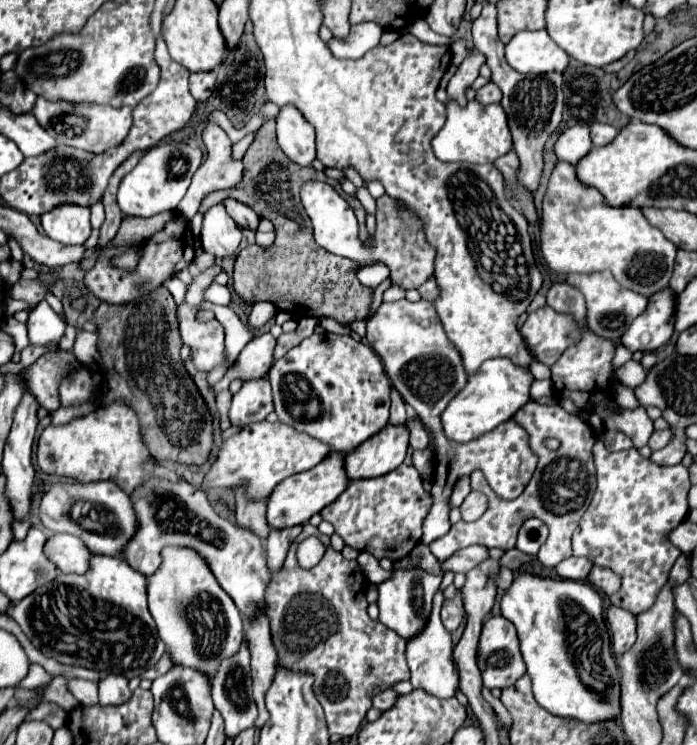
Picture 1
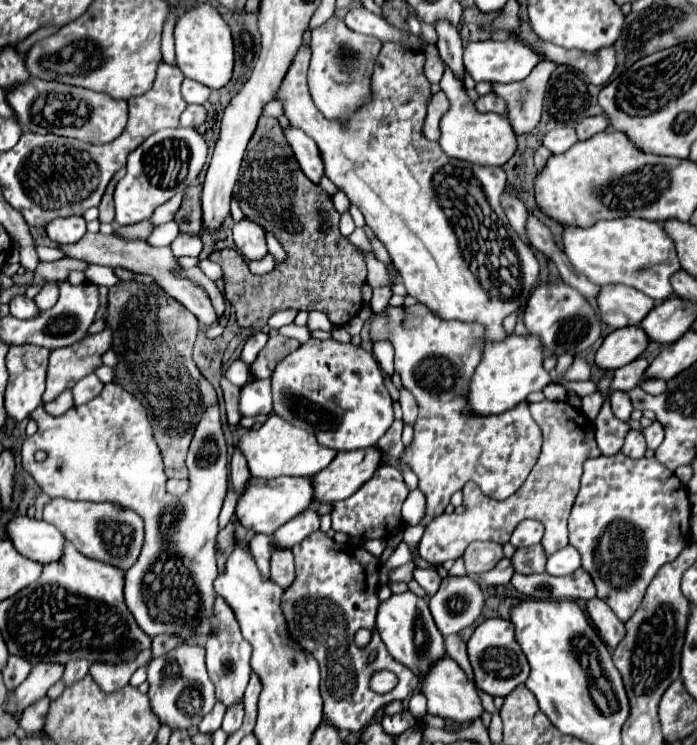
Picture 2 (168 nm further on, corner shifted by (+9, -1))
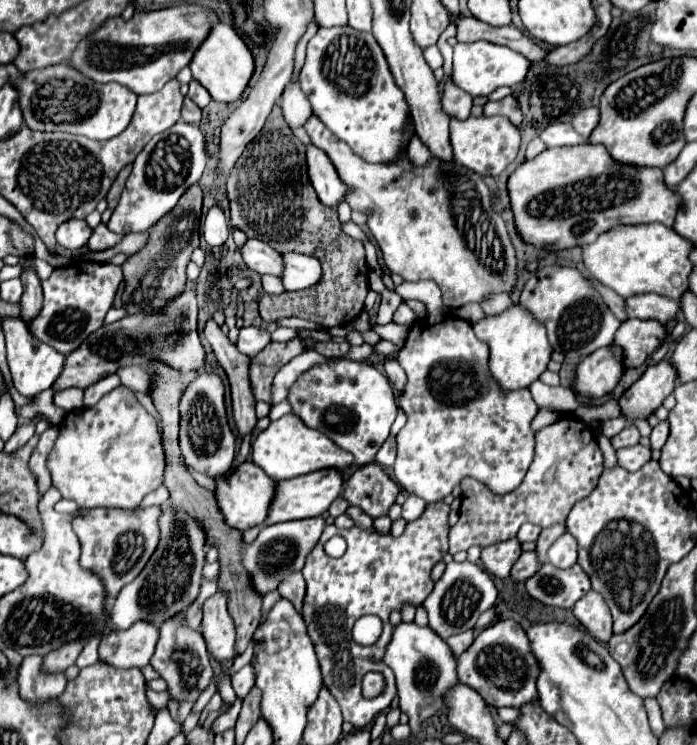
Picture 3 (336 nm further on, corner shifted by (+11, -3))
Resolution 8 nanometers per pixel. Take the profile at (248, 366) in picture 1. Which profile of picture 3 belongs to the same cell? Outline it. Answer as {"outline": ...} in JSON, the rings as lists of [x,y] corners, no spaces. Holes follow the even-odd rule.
{"outline":[[[251,326],[251,328],[241,328],[239,340],[237,340],[237,348],[239,348],[245,356],[253,358],[253,356],[257,356],[269,342],[271,342],[270,331],[253,328],[253,326]]]}

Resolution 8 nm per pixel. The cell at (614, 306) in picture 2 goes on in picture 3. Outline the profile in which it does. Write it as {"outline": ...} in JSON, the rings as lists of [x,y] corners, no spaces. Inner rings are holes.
{"outline":[[[641,294],[625,298],[627,318],[655,318],[667,324],[679,312],[679,300],[669,300],[657,294]]]}

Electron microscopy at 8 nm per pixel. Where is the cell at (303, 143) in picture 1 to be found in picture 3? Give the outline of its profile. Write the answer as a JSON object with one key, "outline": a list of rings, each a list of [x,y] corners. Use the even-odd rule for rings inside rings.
{"outline":[[[309,144],[305,154],[307,154],[309,180],[311,180],[317,196],[319,196],[319,200],[325,206],[337,208],[337,204],[343,200],[343,196],[345,196],[345,192],[349,188],[339,180],[335,166],[331,164],[329,156],[323,150],[319,150],[317,146]]]}

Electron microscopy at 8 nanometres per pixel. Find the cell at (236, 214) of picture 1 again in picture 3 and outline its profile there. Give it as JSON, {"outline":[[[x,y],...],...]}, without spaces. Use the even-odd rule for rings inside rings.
{"outline":[[[249,238],[239,250],[241,250],[243,262],[251,270],[255,270],[259,274],[281,276],[281,268],[283,268],[281,254],[277,250],[273,250],[269,244],[265,244],[261,240],[255,240],[255,238]]]}

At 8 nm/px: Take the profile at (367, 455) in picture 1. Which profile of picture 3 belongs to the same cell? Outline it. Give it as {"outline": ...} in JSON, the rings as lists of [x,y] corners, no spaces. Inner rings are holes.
{"outline":[[[325,468],[321,472],[311,472],[307,476],[297,476],[293,480],[277,482],[275,502],[271,504],[271,512],[269,512],[269,518],[265,524],[277,524],[277,522],[287,522],[287,520],[321,516],[341,496],[343,484],[345,484],[345,480],[343,480],[341,468]]]}

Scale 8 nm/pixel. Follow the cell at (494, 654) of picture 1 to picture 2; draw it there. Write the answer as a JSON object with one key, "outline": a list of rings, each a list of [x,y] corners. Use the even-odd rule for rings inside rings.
{"outline":[[[491,618],[479,624],[467,642],[467,654],[473,666],[477,688],[487,692],[489,696],[507,696],[519,684],[525,684],[529,676],[527,658],[515,640],[515,626],[509,620]]]}

